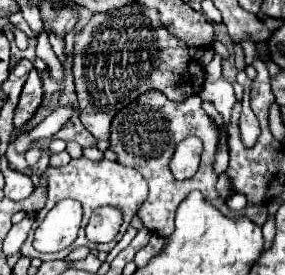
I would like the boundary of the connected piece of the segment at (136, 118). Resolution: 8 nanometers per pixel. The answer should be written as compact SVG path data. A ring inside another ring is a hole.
M148 92L148 94L140 96L130 106L130 114L118 114L116 120L112 122L110 146L118 154L118 162L120 164L136 168L148 180L150 194L148 194L148 200L146 200L144 208L140 208L140 220L156 236L168 238L174 232L176 208L194 190L200 190L204 194L204 198L214 208L218 208L224 216L232 219L247 216L254 224L258 224L260 228L264 226L266 214L268 214L268 210L266 210L268 206L266 204L264 204L264 210L262 210L262 206L256 208L256 206L248 204L242 212L232 212L232 210L228 210L226 202L222 198L218 198L216 172L212 168L214 152L216 152L216 146L218 146L218 128L214 126L214 122L204 112L200 96L192 96L192 98L188 98L188 100L180 102L180 104L168 102L168 98L162 92ZM186 136L198 136L204 142L204 152L202 152L202 160L200 160L200 168L198 168L196 176L190 178L190 180L178 182L178 180L174 180L168 164L170 164L170 158L174 154L176 144L180 140L184 140ZM262 212L264 212L264 218L262 218Z

